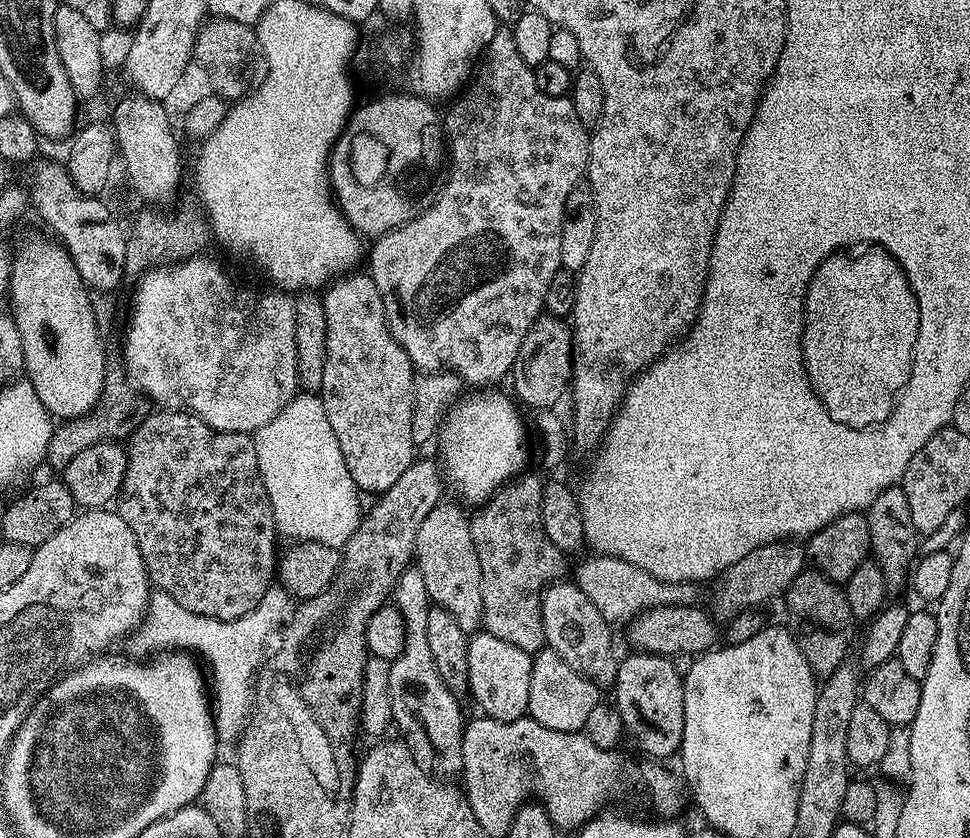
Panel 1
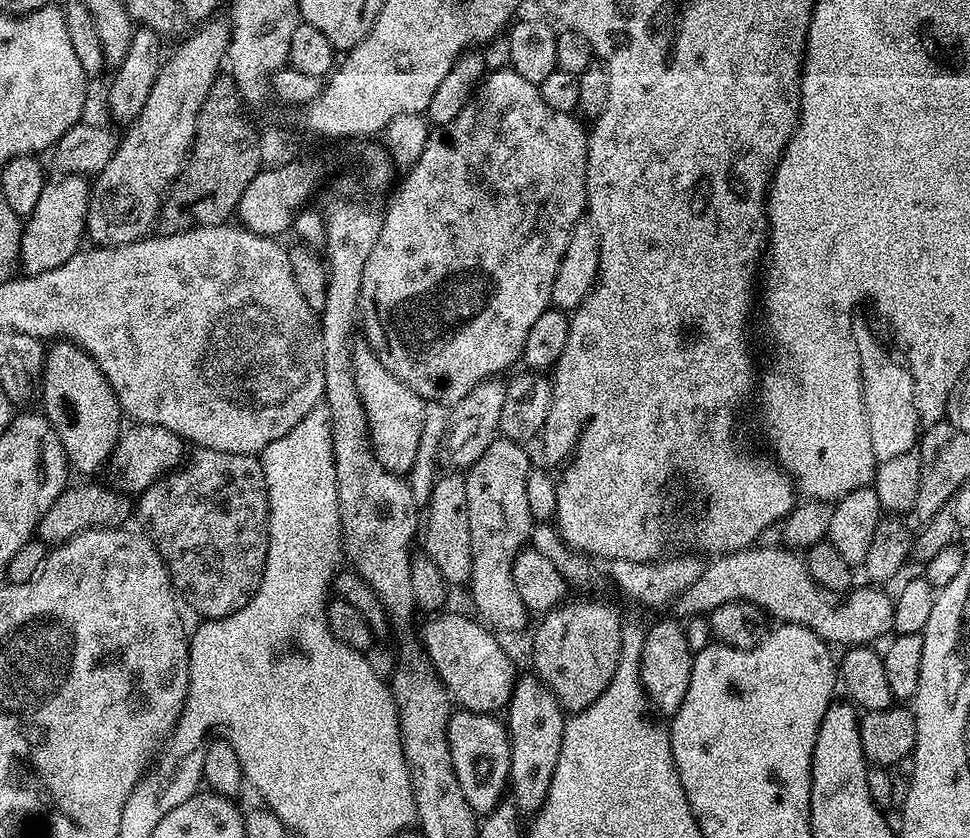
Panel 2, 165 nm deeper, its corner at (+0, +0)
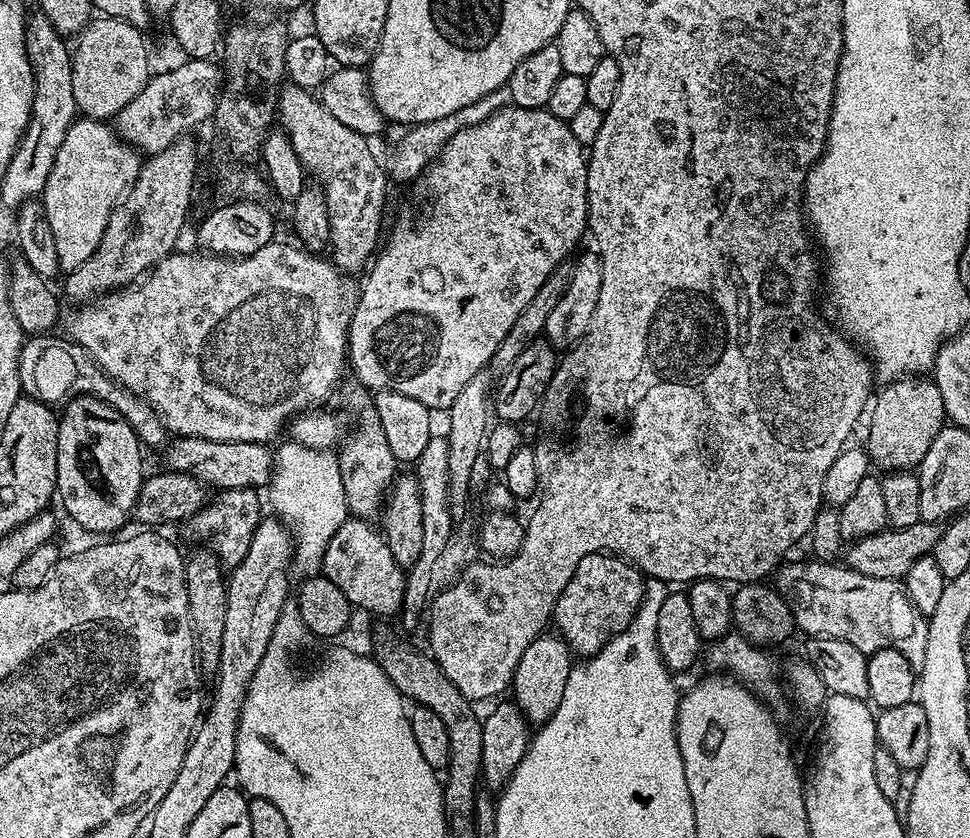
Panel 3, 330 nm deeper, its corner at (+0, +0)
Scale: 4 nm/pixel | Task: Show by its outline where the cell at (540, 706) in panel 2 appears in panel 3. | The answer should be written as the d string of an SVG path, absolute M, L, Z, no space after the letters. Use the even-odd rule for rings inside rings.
M545 630L540 633L518 661L518 666L512 675L510 685L514 703L522 710L522 714L529 725L539 726L545 724L558 710L558 702L562 702L562 690L566 690L566 682L570 678L570 670L574 663L574 653L568 648L568 643L555 631Z

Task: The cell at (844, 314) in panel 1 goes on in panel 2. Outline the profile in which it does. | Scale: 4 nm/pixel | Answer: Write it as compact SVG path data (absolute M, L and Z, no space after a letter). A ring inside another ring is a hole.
M868 332L859 333L856 347L860 349L860 380L864 383L864 407L868 410L872 453L877 462L890 462L890 458L898 458L898 454L913 451L922 432L916 409L916 382L913 373L880 345L878 337Z

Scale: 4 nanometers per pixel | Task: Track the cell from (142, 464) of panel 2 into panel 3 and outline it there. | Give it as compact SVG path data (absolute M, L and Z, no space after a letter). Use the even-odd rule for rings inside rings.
M176 436L163 445L163 467L181 472L212 490L225 488L263 489L272 479L273 449L258 442L214 442L210 438Z

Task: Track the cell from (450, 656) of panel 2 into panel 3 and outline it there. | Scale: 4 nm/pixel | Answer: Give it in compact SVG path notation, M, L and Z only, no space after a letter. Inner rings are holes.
M349 518L334 530L334 538L326 546L322 575L330 578L342 594L351 602L353 609L373 612L376 616L395 617L404 601L405 569L394 562L390 546L386 546L383 535L367 520Z

